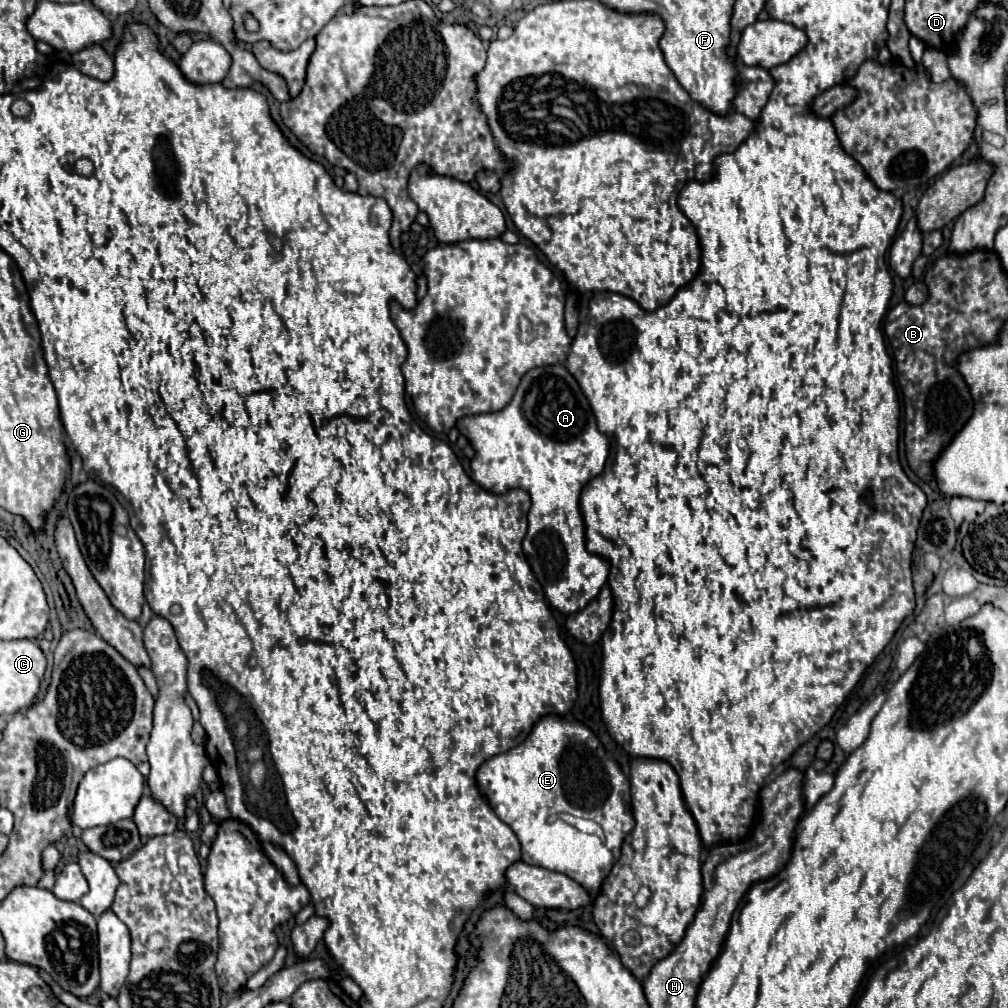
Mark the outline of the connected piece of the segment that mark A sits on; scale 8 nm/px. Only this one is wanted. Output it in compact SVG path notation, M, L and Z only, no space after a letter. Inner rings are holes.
M544 365L534 367L522 375L520 385L510 399L510 403L492 413L466 415L456 423L458 431L474 447L474 459L470 463L473 481L496 494L508 492L520 487L526 489L532 497L532 507L528 513L528 533L522 541L524 555L536 575L538 583L544 589L546 601L560 613L576 613L584 609L602 589L608 579L608 561L586 551L584 545L584 523L578 507L582 487L596 475L602 473L608 459L610 441L604 433L598 431L590 403L586 401L576 379L568 373L564 365Z

